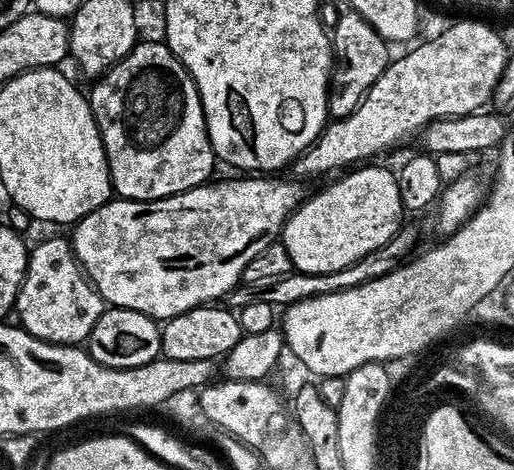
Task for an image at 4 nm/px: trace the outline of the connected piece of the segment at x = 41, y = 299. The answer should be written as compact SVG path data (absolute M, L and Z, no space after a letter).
M61 235L44 237L29 250L26 262L26 274L22 280L22 286L18 289L16 302L17 320L21 328L41 341L51 341L54 345L81 346L89 338L92 327L96 327L96 319L100 319L104 308L104 302L97 289L90 283L89 277L82 271L74 256L74 246Z

